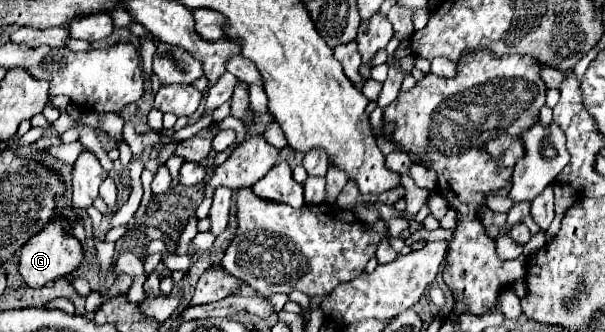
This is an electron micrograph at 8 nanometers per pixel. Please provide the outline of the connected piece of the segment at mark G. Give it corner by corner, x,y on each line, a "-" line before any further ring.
56,214
50,224
46,224
46,228
42,232
38,232
36,236
32,236
18,252
18,272
22,276
22,280
26,280
26,284
30,284
30,288
42,288
48,282
70,274
72,270
76,270
82,262
82,244
70,234
70,222
66,216

